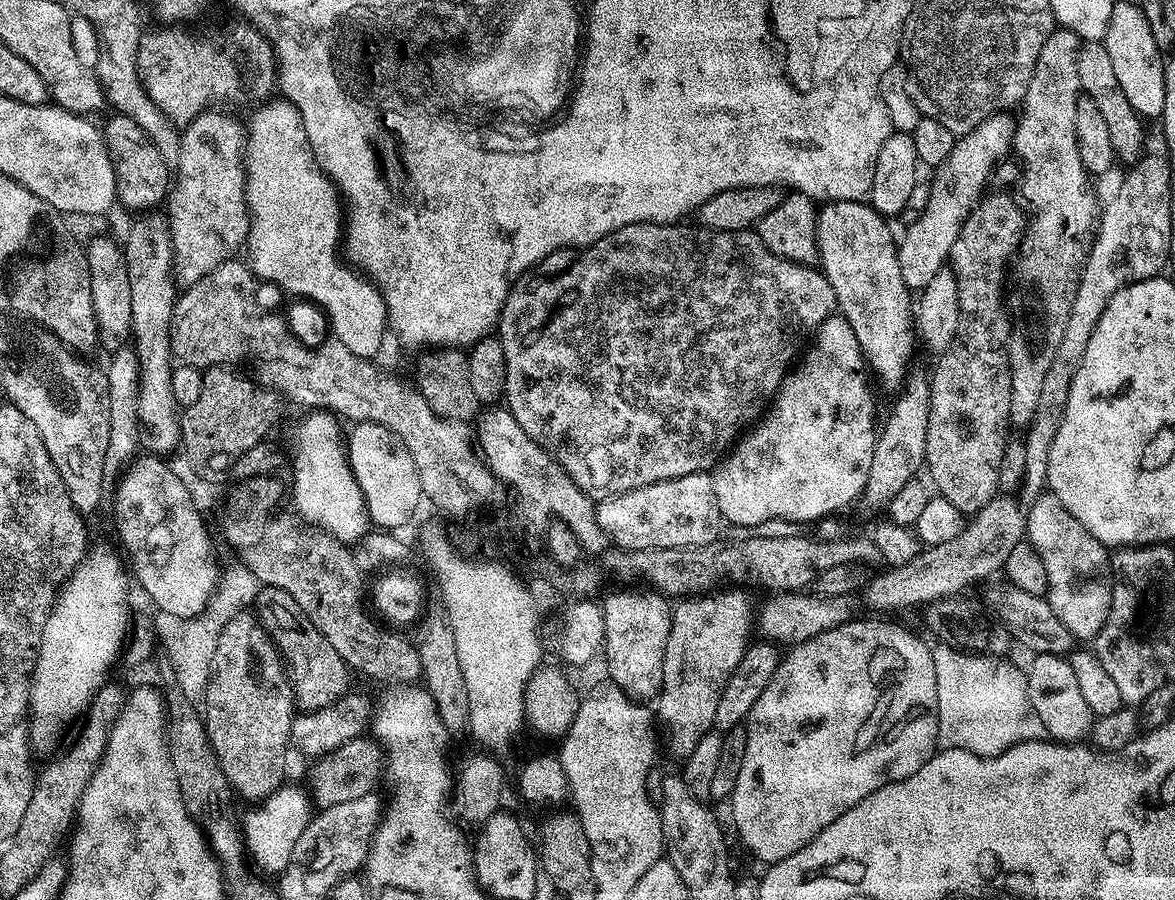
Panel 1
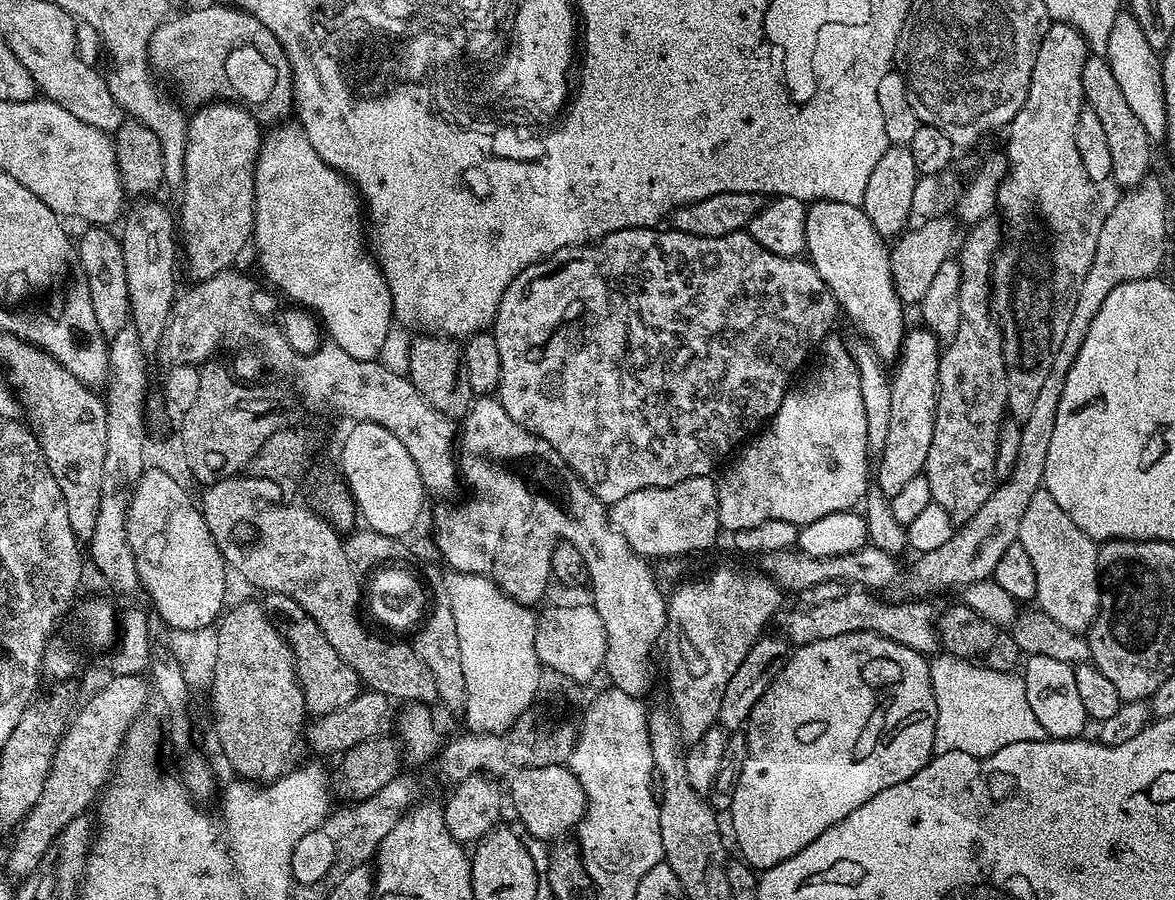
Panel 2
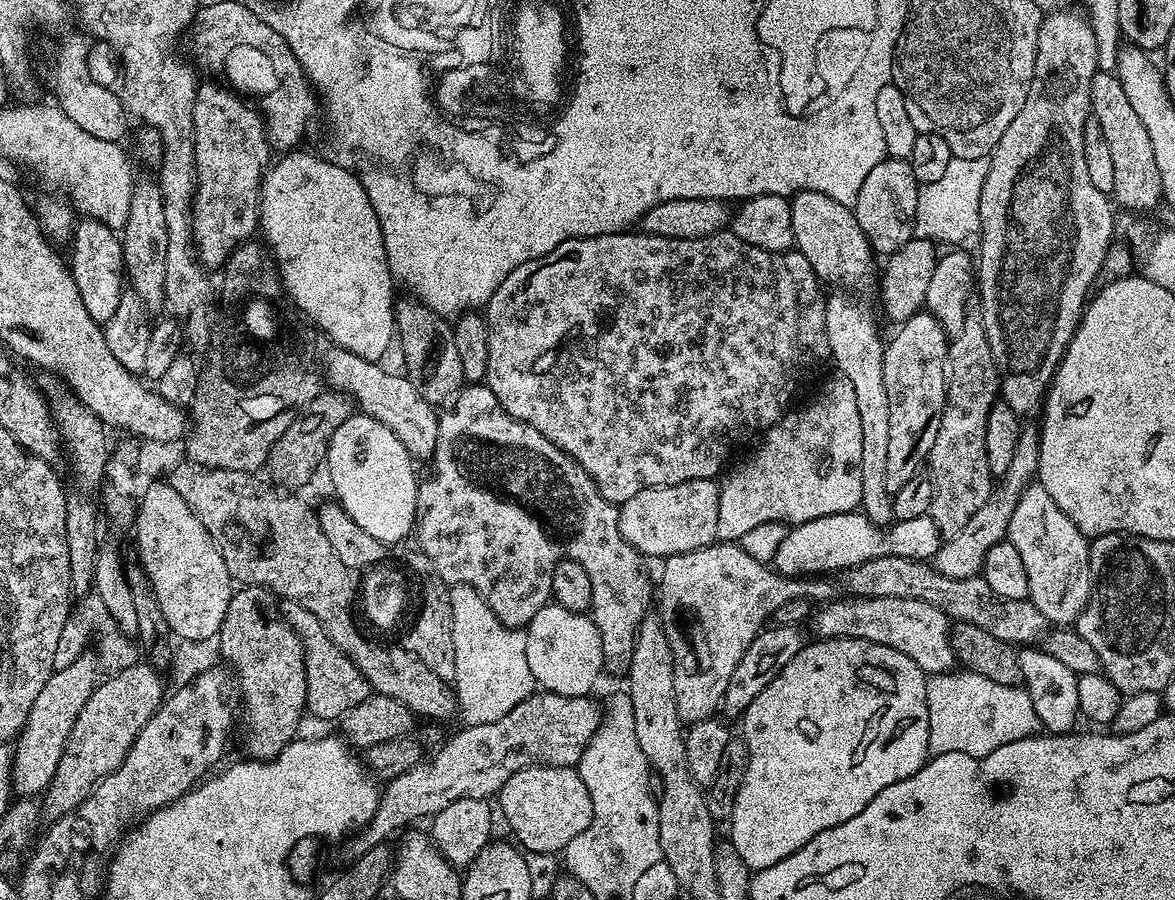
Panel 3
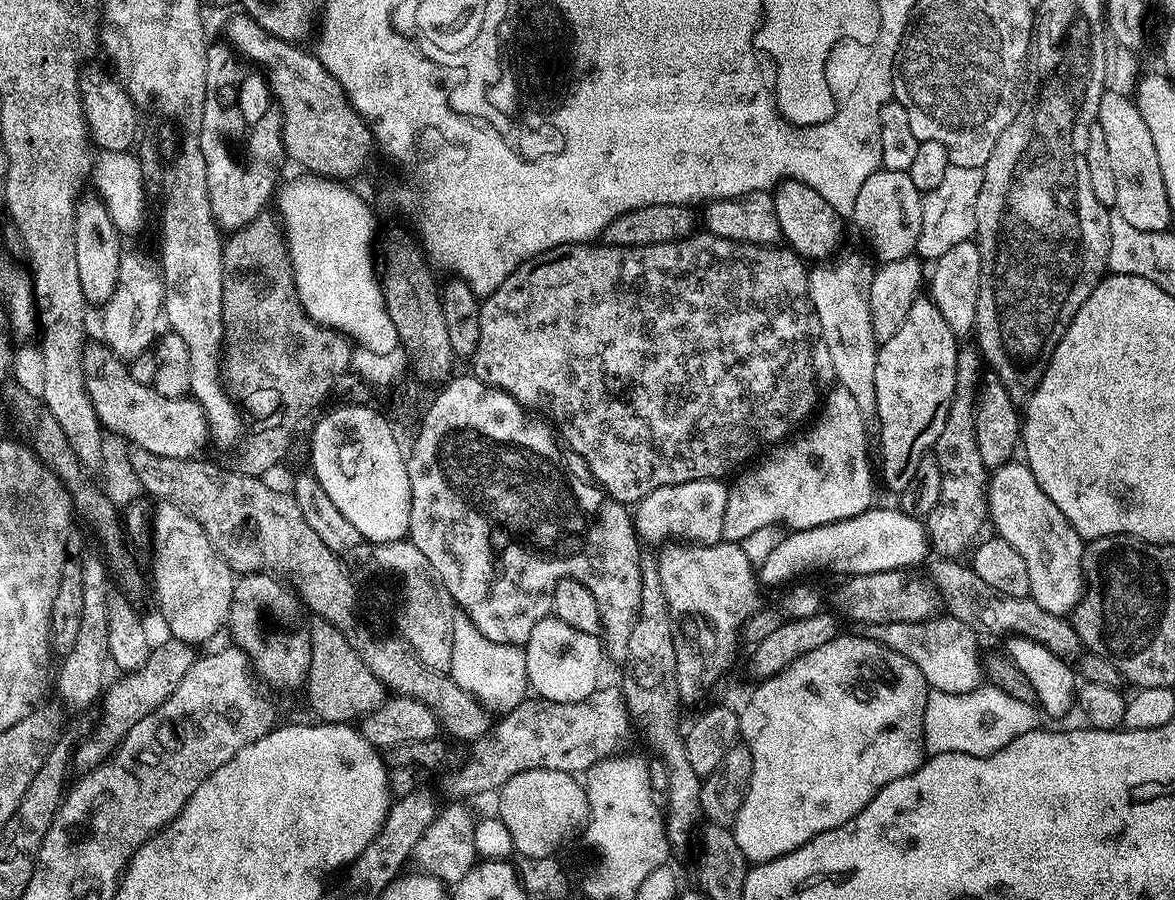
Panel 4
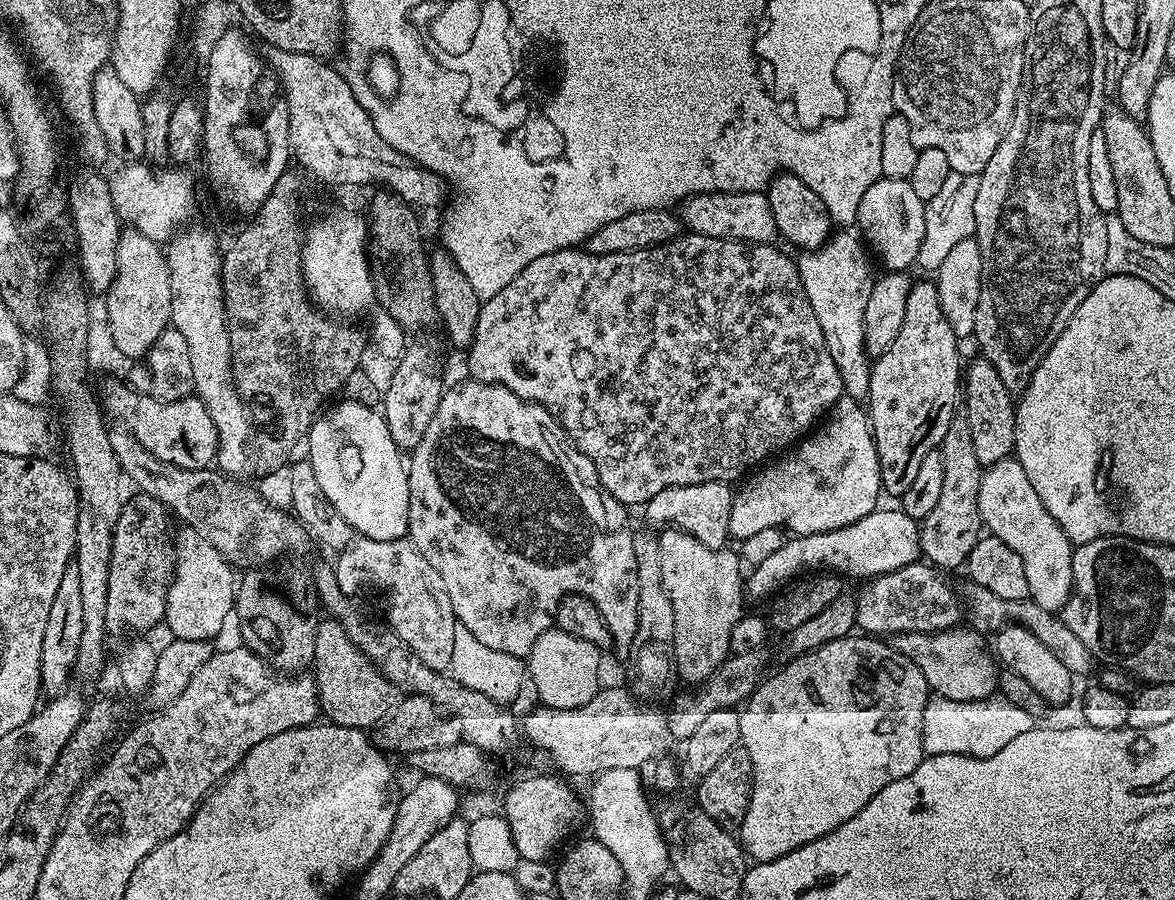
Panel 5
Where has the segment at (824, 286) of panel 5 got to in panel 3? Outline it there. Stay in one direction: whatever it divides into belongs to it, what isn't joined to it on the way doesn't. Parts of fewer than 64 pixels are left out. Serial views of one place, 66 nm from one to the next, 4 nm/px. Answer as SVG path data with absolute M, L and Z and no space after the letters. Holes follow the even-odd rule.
M828 296L826 300L826 338L831 359L836 359L839 375L844 376L854 386L854 399L858 402L858 419L862 425L862 498L860 508L877 526L893 523L892 492L886 490L886 449L890 443L890 402L886 398L886 384L882 374L885 341L880 341L880 332L872 321L872 316L860 304L855 304L848 296Z

